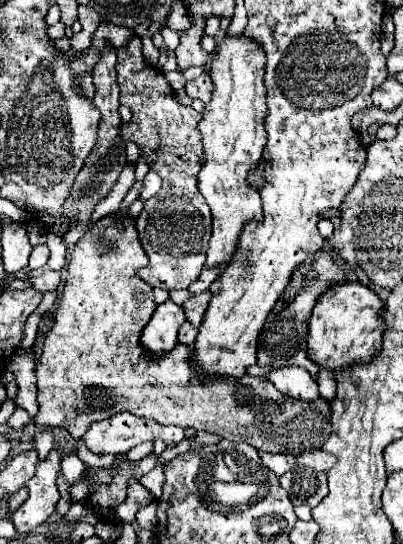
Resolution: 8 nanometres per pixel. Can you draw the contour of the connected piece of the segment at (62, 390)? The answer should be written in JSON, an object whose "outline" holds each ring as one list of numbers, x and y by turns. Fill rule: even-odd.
{"outline":[[114,211,102,219,98,219,82,237,80,241,76,243,74,247,74,253,72,253,72,259,68,263,68,271,66,271,66,283,64,283,64,291,62,291,62,297,60,297,60,305,56,309,56,315,54,315,54,325,50,329,50,333,46,335,44,339,44,349,42,349,42,355,36,363,36,377,38,377,38,415,36,415,36,423,40,427,62,427,66,431,70,431,70,435,74,439,80,439,90,423,98,421,98,419,106,419,110,415,116,415,120,411,130,411,138,417,150,417,162,425,178,425,178,427,194,427,196,431,208,431,208,433,216,433,220,435,222,439,230,439,230,441,246,441,250,443,254,449,258,451,268,451,268,453,292,453,292,455,302,455,306,451,314,451,314,449,322,449,322,445,326,443,326,439,330,437,330,431,332,431,332,425,330,425,330,405,318,397,314,401,298,401,298,399,290,399,286,395,282,395,276,387,272,387,270,381,266,379,260,379,260,377,250,377,250,375,244,375,240,379,230,379,230,377,214,377,214,379,204,379,204,381,194,381,194,347,192,345,182,345,182,343,176,343,174,345,174,351,170,351,170,355,166,355,166,359,146,359,146,355,142,355,142,347,138,347,138,335,142,333,142,327,146,327,146,323,150,321,150,315,156,311,156,303,154,303,154,293,152,293,152,287,138,279,138,269,144,267,148,263,146,259,146,253,142,251,142,243,138,239,138,231,134,229,134,217,130,217,128,213,122,213,122,211]]}

